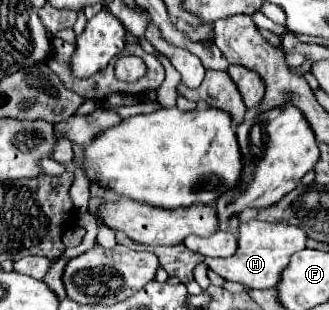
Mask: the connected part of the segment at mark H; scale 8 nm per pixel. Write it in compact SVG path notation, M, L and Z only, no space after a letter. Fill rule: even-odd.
M249 221L239 225L239 249L229 259L205 259L205 265L227 281L243 283L249 289L267 289L275 287L281 281L281 273L289 265L293 253L305 249L307 235L301 227L285 225L285 223L269 223L269 221Z

